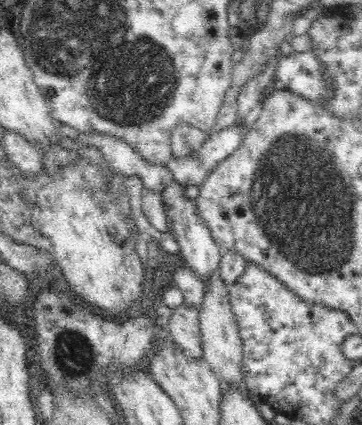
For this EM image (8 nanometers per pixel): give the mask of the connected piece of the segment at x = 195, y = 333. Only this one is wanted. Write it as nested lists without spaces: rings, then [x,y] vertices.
[[[185,301],[178,307],[171,309],[168,330],[174,340],[181,344],[194,357],[203,356],[201,328],[199,327],[199,309]]]

